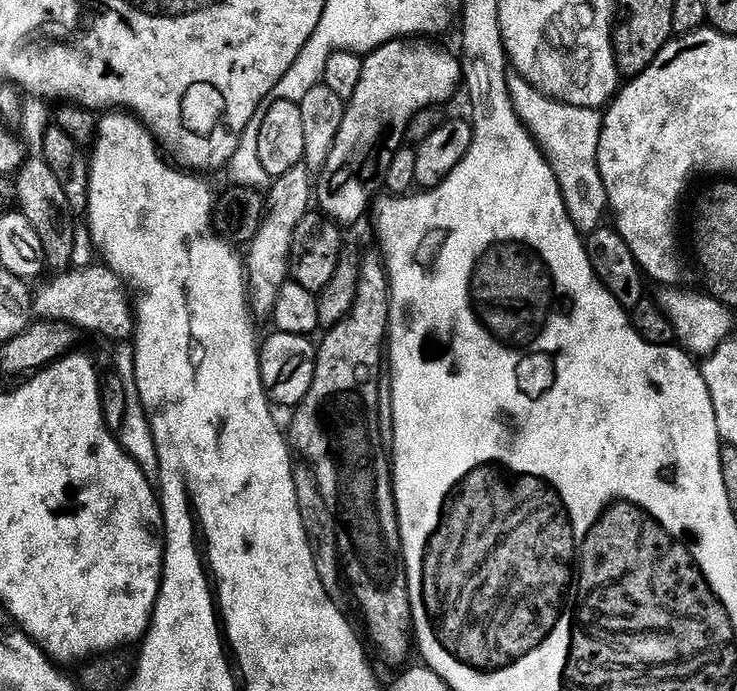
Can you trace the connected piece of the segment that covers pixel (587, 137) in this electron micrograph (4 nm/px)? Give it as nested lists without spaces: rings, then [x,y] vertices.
[[[515,74],[508,78],[508,95],[520,122],[528,129],[541,152],[554,170],[568,217],[577,232],[587,234],[605,223],[604,212],[609,211],[606,186],[598,166],[598,142],[602,127],[602,116],[597,109],[579,108],[563,104],[545,96],[532,84]]]

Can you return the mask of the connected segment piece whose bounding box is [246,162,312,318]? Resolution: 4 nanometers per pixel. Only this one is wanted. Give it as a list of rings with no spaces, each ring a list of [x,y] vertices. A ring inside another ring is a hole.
[[[302,162],[286,174],[277,177],[268,193],[268,204],[260,230],[249,245],[246,254],[246,268],[249,273],[249,287],[254,289],[252,296],[253,315],[269,317],[280,288],[287,283],[291,269],[291,254],[294,230],[300,221],[309,215],[312,206],[312,176],[310,169]]]

